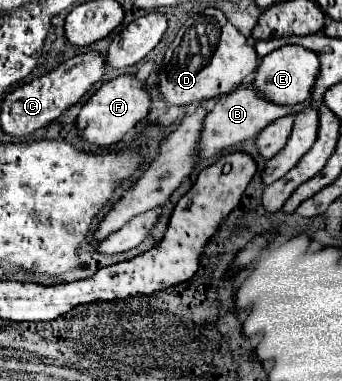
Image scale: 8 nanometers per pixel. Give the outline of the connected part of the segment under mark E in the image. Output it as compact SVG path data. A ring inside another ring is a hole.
M285 45L261 59L253 77L253 87L273 103L295 105L311 97L311 89L315 87L317 77L319 77L319 57L299 45Z

